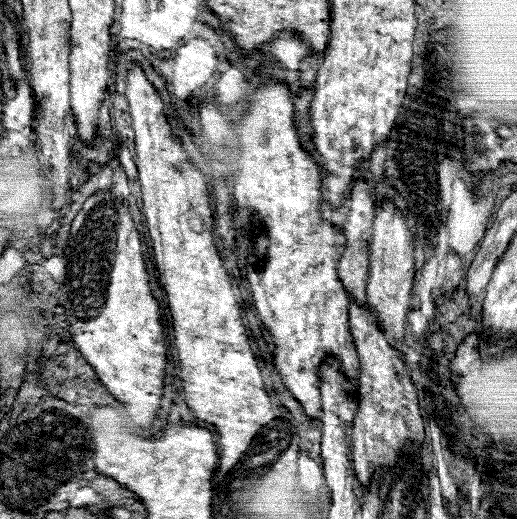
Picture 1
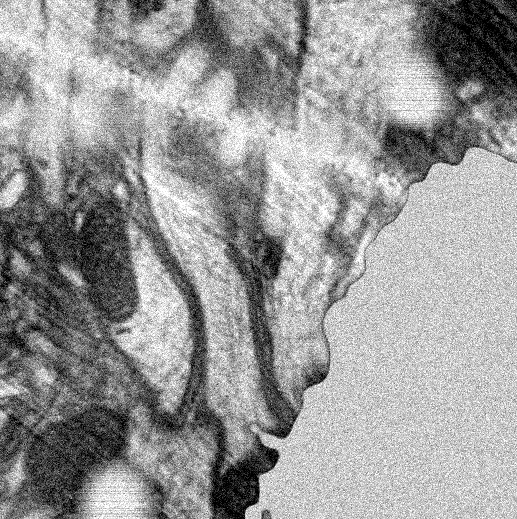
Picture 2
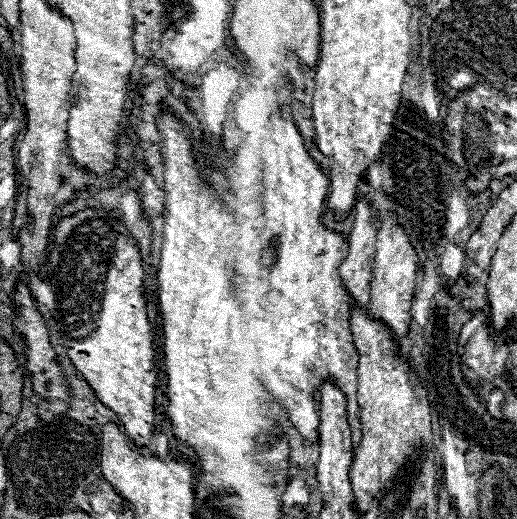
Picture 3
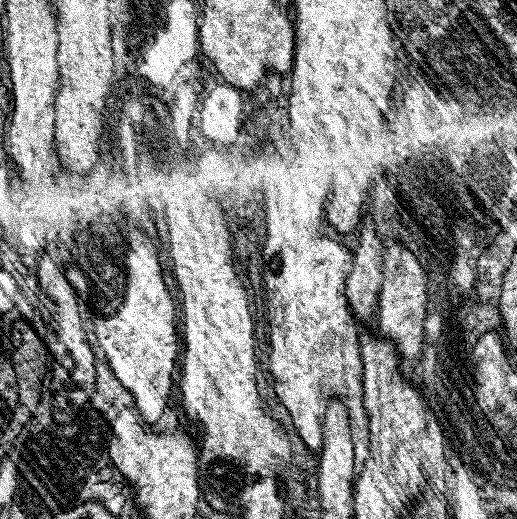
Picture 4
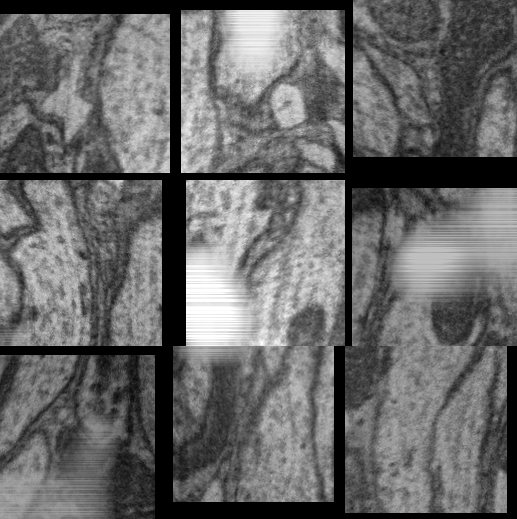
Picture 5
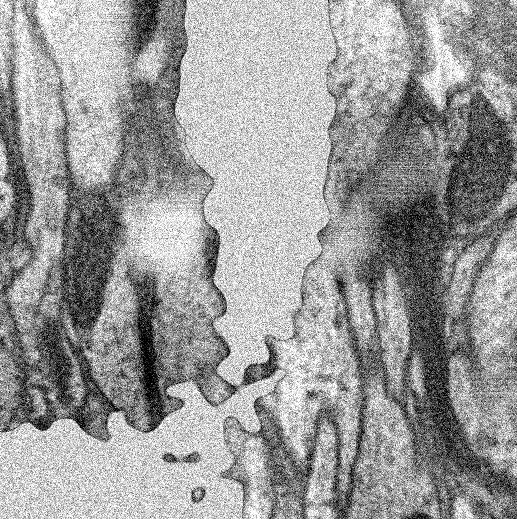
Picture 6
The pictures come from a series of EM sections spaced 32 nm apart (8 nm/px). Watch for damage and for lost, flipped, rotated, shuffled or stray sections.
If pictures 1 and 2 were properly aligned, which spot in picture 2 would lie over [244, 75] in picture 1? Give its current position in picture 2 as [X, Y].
[236, 74]

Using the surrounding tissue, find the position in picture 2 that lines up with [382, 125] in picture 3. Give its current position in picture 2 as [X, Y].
[376, 143]

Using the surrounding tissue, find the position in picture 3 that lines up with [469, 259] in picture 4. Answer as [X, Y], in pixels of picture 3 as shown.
[456, 241]

